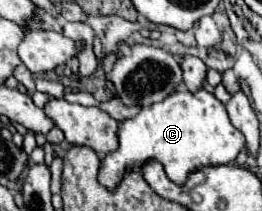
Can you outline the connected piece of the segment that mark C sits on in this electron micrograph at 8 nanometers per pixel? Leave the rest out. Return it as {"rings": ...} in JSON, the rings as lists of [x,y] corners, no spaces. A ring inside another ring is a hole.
{"rings":[[[205,89],[197,93],[177,91],[169,95],[169,99],[155,103],[149,109],[141,109],[133,119],[121,123],[119,149],[103,157],[99,181],[101,185],[113,189],[121,181],[123,173],[131,171],[131,167],[139,169],[149,159],[157,159],[163,163],[169,179],[181,185],[197,167],[233,163],[243,149],[245,137],[231,125],[225,103]]]}

